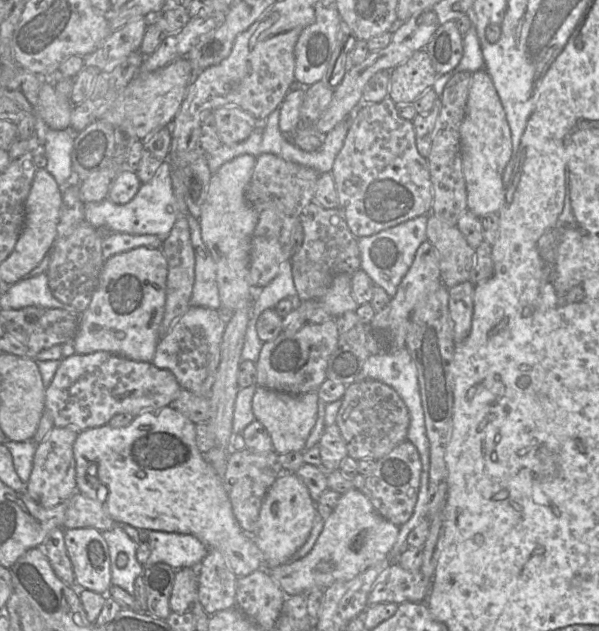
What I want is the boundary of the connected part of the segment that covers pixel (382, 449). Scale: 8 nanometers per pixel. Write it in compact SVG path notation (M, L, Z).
M376 380L355 381L347 385L336 416L336 425L344 438L348 455L357 461L366 458L378 460L407 440L409 422L409 411L398 393Z

